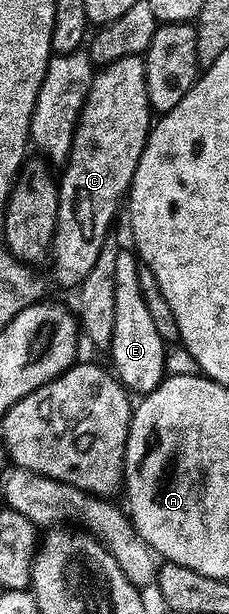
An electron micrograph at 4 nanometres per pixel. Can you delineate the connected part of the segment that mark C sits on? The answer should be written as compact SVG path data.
M142 56L117 59L102 66L94 74L87 98L80 109L79 121L73 135L72 149L62 166L59 183L59 206L57 207L57 227L51 244L49 266L55 272L55 281L59 285L77 287L89 275L101 247L109 240L107 233L115 216L119 213L119 204L124 204L128 196L131 180L139 170L141 151L147 146L147 136L153 126L153 110L149 103L149 91L145 87L145 60Z

